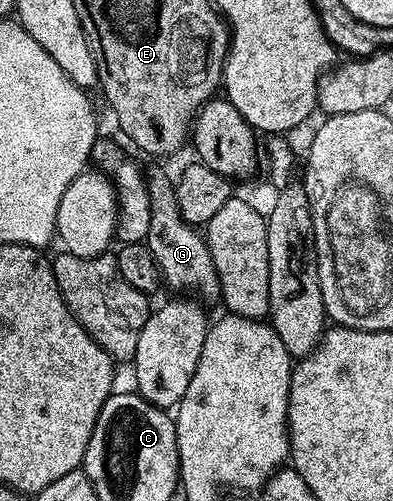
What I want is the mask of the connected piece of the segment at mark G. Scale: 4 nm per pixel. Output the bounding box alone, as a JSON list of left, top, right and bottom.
[146,166,220,303]

